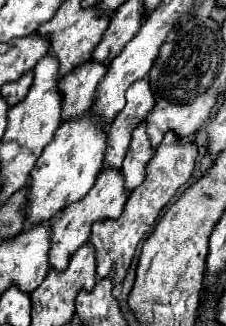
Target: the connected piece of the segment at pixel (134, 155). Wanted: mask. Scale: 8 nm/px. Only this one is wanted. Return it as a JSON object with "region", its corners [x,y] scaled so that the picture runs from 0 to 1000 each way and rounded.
{"region":[[[624,377],[580,408],[580,439],[571,439],[562,475],[553,475],[544,506],[535,506],[535,531],[553,549],[553,586],[562,592],[624,567],[624,549],[642,543],[642,512],[650,512],[668,482],[677,482],[677,451],[659,439],[642,377]]]}

